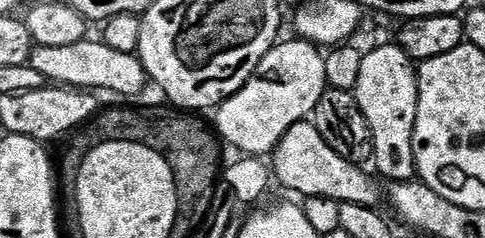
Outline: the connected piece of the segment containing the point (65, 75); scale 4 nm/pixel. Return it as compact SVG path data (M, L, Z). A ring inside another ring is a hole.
M86 38L71 46L32 47L29 63L33 70L37 70L37 74L43 76L44 81L76 90L104 88L105 91L116 92L119 96L135 96L149 84L149 77L138 55L109 50L109 46L98 39Z

